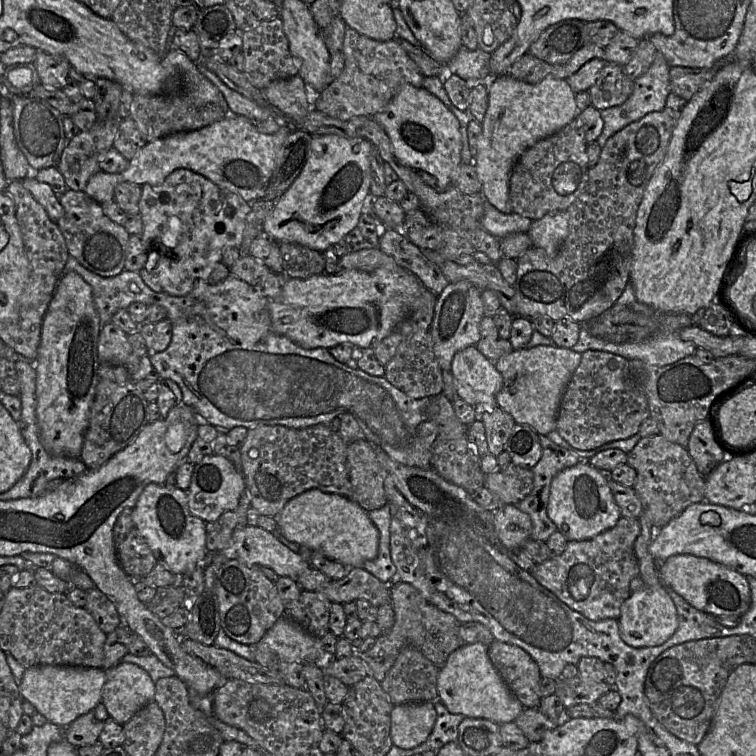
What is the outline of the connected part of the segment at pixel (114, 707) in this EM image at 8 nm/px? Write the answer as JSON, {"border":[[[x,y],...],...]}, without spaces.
{"border":[[[127,662],[105,670],[101,703],[110,718],[123,725],[154,700],[155,682],[141,667]]]}

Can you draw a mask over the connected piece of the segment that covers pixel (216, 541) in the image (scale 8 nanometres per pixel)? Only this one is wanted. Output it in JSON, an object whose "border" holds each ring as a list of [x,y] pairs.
{"border":[[[245,489],[239,506],[223,513],[216,521],[206,522],[206,548],[209,552],[220,552],[233,547],[233,533],[248,525],[247,512],[251,508],[249,492]]]}

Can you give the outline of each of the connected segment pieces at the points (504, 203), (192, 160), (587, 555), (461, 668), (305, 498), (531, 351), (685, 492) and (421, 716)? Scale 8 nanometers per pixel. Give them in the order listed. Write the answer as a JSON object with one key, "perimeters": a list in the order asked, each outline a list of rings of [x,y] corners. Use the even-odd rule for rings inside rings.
{"perimeters":[[[[509,75],[496,77],[488,90],[488,107],[473,159],[485,200],[502,213],[512,213],[509,179],[514,165],[527,149],[561,130],[578,114],[576,93],[566,79],[546,77],[537,84],[528,84]]],[[[229,113],[225,118],[201,129],[171,134],[147,143],[129,161],[128,168],[122,173],[111,174],[99,171],[91,176],[84,193],[97,203],[104,204],[114,201],[114,189],[120,183],[131,182],[140,187],[144,184],[157,186],[163,183],[165,178],[174,170],[184,168],[204,176],[222,188],[238,194],[246,202],[254,202],[264,198],[279,152],[283,149],[284,141],[292,129],[292,126],[288,124],[281,127],[277,133],[265,134],[260,132],[256,123],[247,117]]],[[[622,516],[613,528],[591,539],[568,541],[560,556],[535,564],[529,572],[539,584],[586,618],[593,621],[618,620],[621,606],[631,594],[630,583],[640,575],[634,552],[639,534],[638,519]]],[[[483,643],[464,644],[453,651],[439,671],[437,687],[439,701],[453,714],[505,724],[514,722],[524,710],[493,666]]],[[[319,489],[307,490],[287,502],[274,517],[278,530],[288,540],[322,552],[347,568],[362,567],[378,555],[380,533],[368,511],[349,498]]],[[[539,345],[512,351],[493,362],[503,378],[502,388],[496,395],[497,406],[509,413],[517,424],[527,425],[539,435],[547,435],[555,431],[562,396],[580,361],[581,353],[555,345]]],[[[659,434],[641,438],[634,448],[626,454],[627,464],[635,469],[637,473],[633,488],[642,503],[643,513],[654,527],[661,529],[691,504],[704,501],[706,479],[698,472],[695,463],[685,447],[670,442]]],[[[413,702],[395,705],[391,711],[390,736],[394,746],[412,749],[431,734],[436,710],[433,702]]]]}

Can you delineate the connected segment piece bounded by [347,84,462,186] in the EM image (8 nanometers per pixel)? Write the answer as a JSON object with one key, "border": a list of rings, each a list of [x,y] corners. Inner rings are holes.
{"border":[[[403,85],[385,109],[372,118],[358,116],[348,120],[360,129],[368,120],[376,121],[388,135],[397,157],[412,169],[427,172],[442,186],[453,185],[453,176],[461,164],[462,137],[457,117],[424,87]]]}

